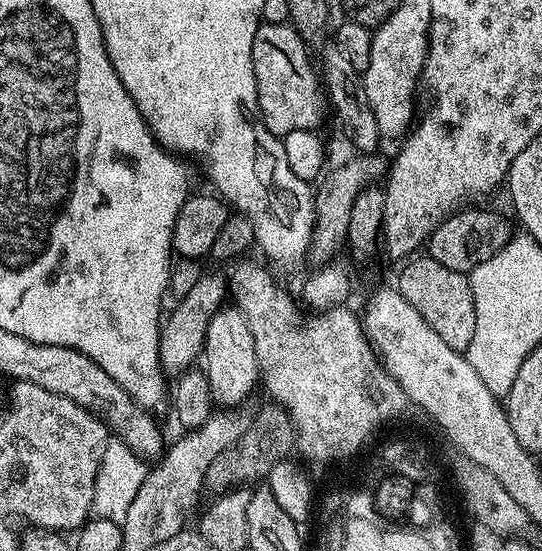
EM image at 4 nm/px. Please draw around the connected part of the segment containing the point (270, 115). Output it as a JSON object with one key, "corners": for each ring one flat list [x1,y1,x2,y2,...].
{"corners":[[268,22,258,26,251,48,257,103,263,124,278,136,284,136,295,129,316,131,321,122,323,90,319,85,318,71,316,74,309,63,306,43,302,42,292,25,280,26,277,22]]}

